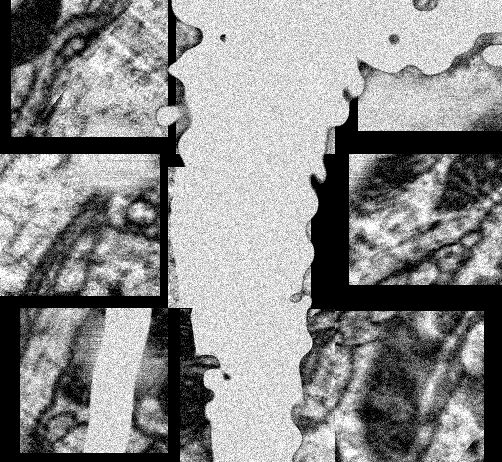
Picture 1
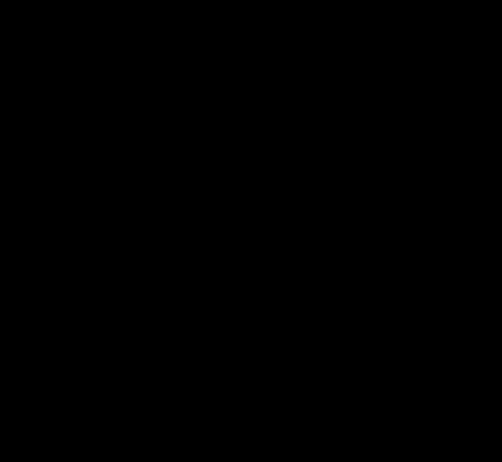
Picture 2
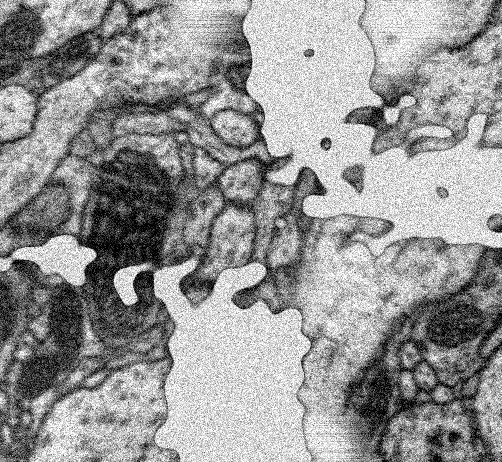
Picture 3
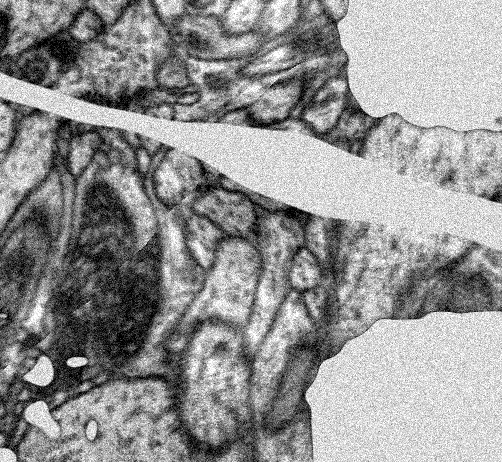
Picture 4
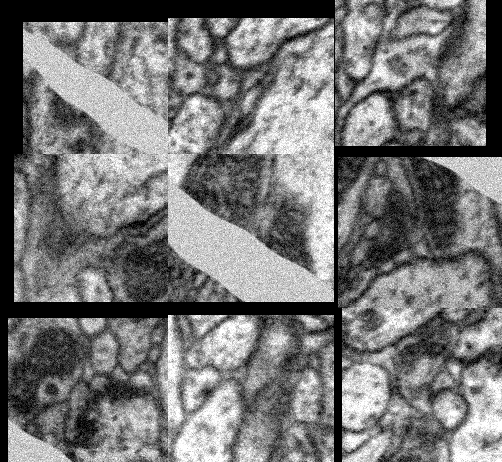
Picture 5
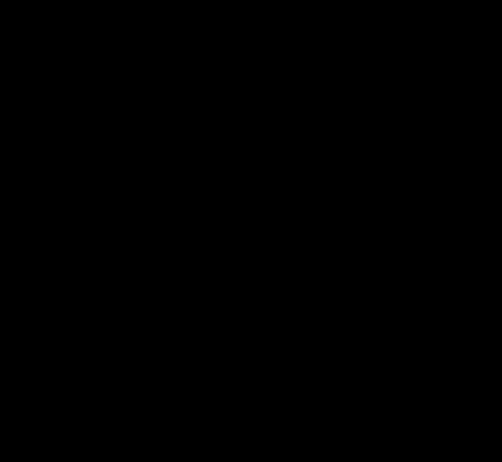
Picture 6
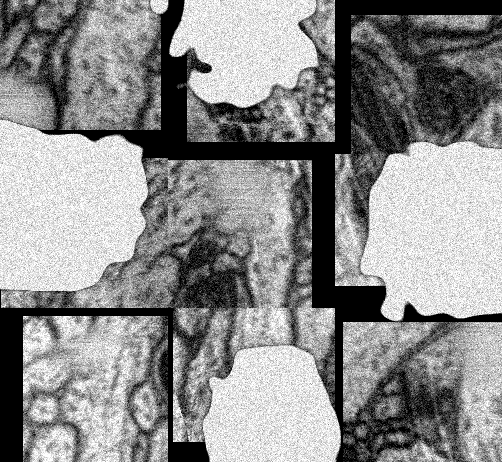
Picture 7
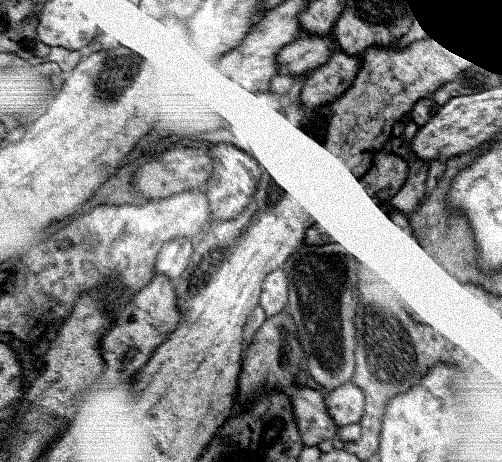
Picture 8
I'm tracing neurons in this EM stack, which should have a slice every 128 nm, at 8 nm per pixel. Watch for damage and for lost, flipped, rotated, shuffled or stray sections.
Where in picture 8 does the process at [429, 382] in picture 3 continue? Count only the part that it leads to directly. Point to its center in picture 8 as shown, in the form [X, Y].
[345, 408]

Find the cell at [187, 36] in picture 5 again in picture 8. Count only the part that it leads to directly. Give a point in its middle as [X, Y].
[425, 109]

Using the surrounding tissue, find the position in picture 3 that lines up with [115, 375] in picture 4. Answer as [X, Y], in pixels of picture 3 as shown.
[117, 369]

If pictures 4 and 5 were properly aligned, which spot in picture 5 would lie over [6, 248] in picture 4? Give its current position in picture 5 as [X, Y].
[202, 193]

